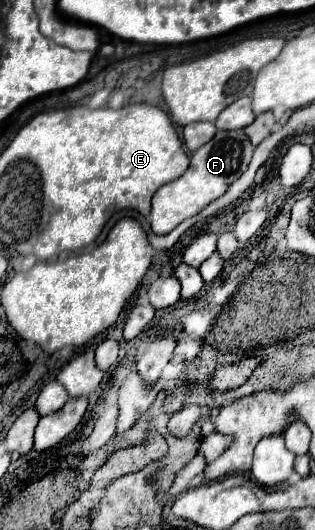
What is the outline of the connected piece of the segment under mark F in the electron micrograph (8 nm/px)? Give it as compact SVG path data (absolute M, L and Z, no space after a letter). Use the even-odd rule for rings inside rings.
M242 129L218 131L206 145L194 151L194 155L190 157L190 167L180 179L166 183L154 193L152 211L150 211L152 231L156 235L166 235L174 227L178 227L184 219L194 217L208 203L222 197L228 191L228 187L234 181L238 181L238 177L248 169L252 151L254 151L254 145L248 141L248 135Z

